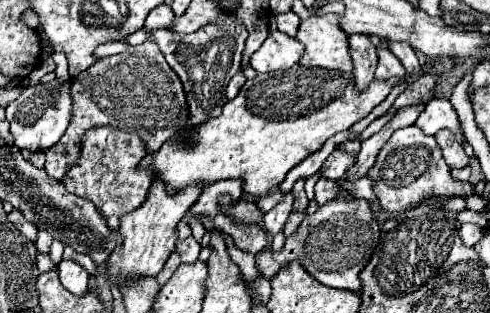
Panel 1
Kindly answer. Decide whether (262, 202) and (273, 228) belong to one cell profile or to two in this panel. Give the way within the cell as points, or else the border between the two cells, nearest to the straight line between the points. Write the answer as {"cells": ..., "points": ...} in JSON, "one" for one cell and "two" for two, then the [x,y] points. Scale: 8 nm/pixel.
{"cells":"two","points":[[265,213],[269,212],[276,204],[278,204],[278,202],[282,200],[282,198],[284,197],[284,194]]}

